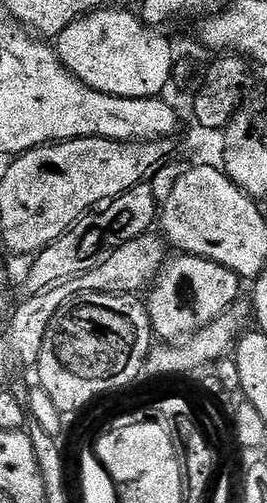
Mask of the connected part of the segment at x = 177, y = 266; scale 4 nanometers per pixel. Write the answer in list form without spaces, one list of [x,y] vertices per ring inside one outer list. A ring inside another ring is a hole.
[[[179,254],[178,259],[167,258],[144,299],[150,315],[150,329],[163,344],[174,345],[190,339],[214,319],[239,302],[240,280],[224,265],[208,261],[199,255]]]

